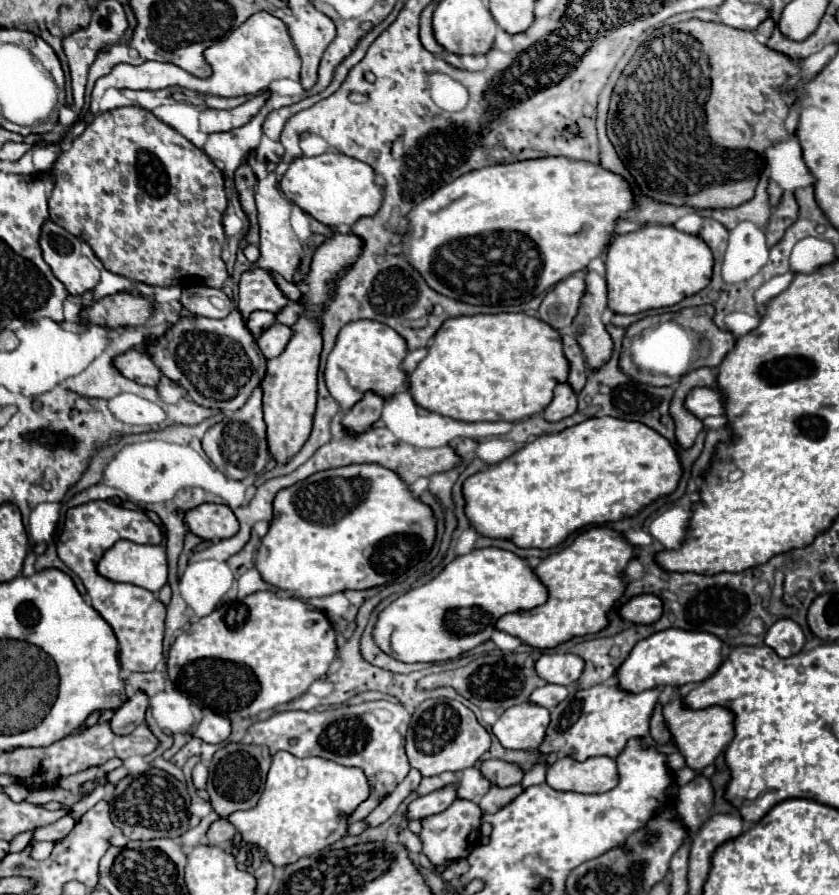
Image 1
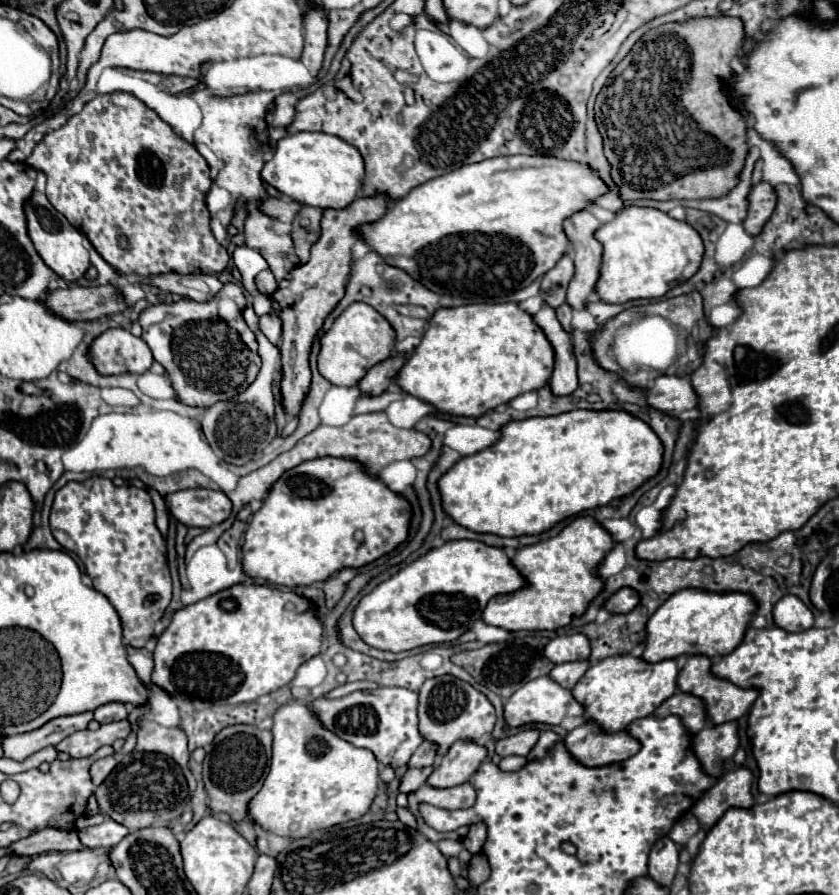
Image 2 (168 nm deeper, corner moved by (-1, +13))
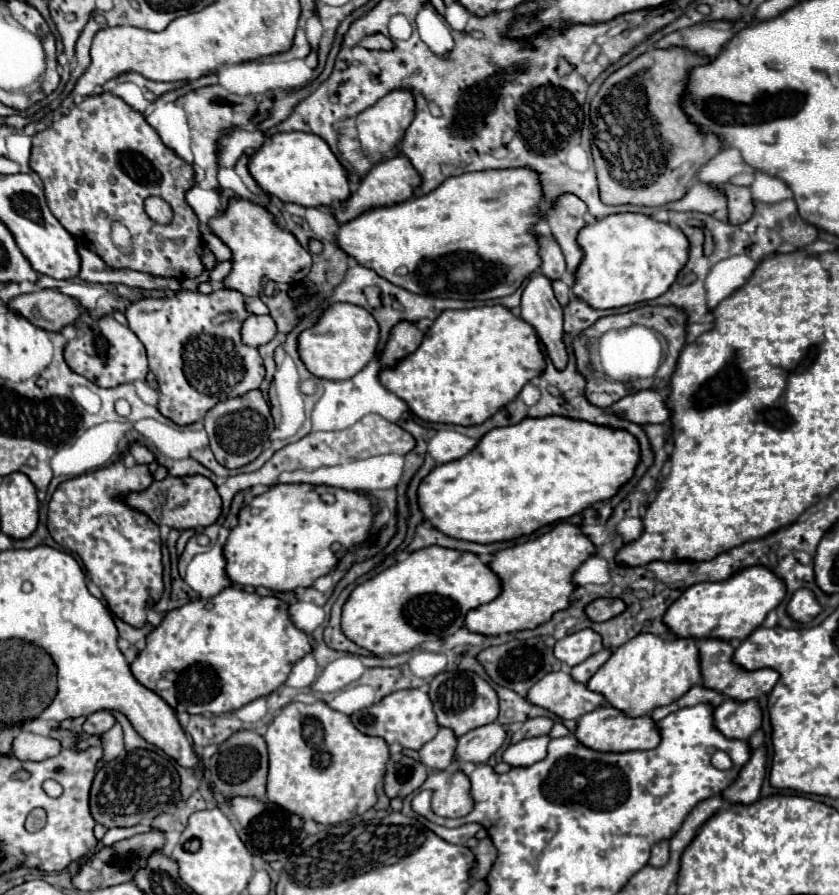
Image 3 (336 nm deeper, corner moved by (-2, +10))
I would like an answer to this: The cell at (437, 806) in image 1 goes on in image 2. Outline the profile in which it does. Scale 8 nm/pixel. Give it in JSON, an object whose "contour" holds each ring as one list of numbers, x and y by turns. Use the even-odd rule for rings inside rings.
{"contour":[[461,739,453,743,441,763,433,769,427,783,433,787,455,787,471,779,479,763,487,757,487,749,475,741]]}

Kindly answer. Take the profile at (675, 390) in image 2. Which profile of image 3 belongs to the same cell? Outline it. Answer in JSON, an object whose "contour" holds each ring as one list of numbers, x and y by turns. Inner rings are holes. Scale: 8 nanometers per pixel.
{"contour":[[640,390,636,394,628,394,616,404,612,404,612,412,626,416,636,424,664,424,672,418,666,396,656,390]]}

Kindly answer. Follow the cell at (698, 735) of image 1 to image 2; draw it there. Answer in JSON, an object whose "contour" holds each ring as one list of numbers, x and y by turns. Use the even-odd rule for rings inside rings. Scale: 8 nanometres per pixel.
{"contour":[[687,655,681,673,679,673,679,689,685,693,693,693,697,697,701,697,707,705,707,715,711,723,725,723,725,721,735,721,741,715,745,715,751,705,755,703,759,691,757,689,741,689,731,681,719,679,711,673,711,659,707,655]]}

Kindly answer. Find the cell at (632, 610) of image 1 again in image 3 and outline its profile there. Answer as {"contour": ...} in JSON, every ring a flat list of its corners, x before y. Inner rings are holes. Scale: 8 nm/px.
{"contour":[[598,598,596,602,588,604,586,614,594,622,606,622,610,618,616,618,624,610,626,610,626,604,620,598]]}

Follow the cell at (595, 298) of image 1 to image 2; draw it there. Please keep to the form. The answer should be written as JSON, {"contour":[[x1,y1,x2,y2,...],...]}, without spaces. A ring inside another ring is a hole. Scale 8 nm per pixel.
{"contour":[[589,209,577,211,563,221,563,231,571,243,575,261,575,275,567,287,567,303,573,309,585,307,585,297,595,289,595,283,599,279,603,247,593,237,599,225,601,223,591,215]]}

